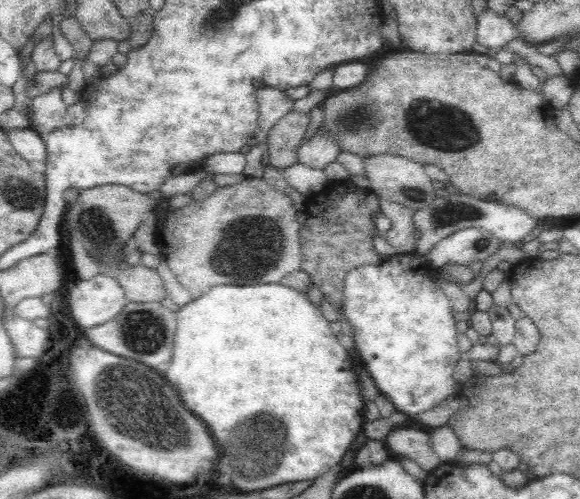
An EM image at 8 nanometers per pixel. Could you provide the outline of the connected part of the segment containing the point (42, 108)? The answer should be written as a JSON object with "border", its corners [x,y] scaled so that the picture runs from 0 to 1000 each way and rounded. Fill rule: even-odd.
{"border":[[[93,174],[57,196],[57,218],[50,230],[53,257],[66,265],[90,265],[112,251],[116,212],[107,198],[112,182]]]}

